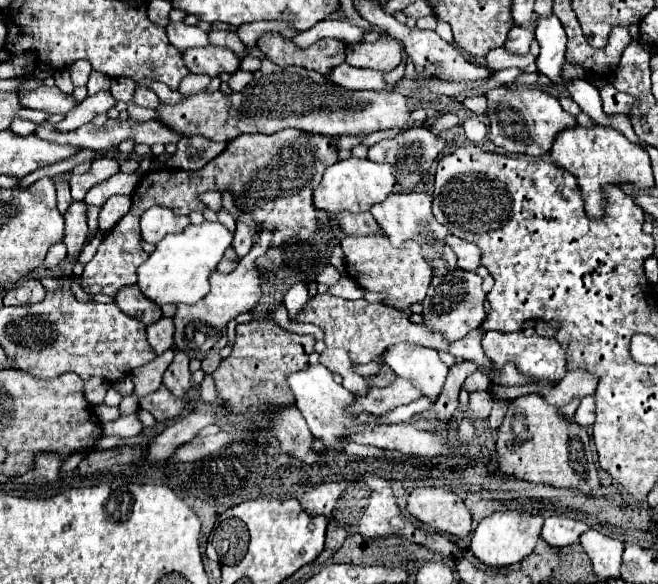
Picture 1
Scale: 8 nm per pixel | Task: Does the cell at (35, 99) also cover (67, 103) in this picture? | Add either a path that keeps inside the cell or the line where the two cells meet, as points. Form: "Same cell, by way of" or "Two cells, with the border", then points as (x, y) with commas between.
Same cell, by way of (51, 102)

